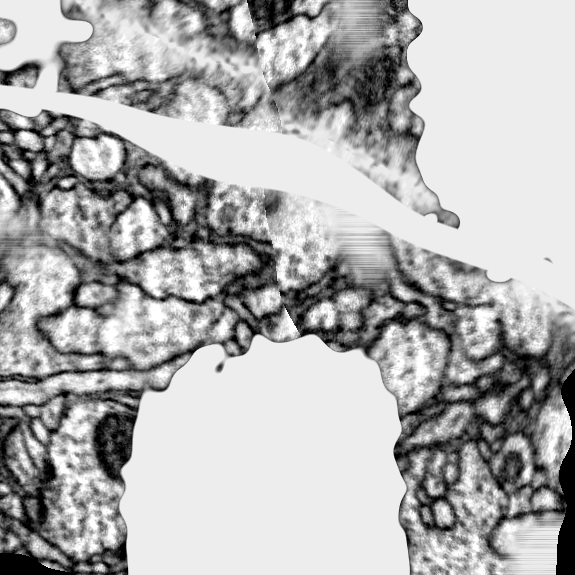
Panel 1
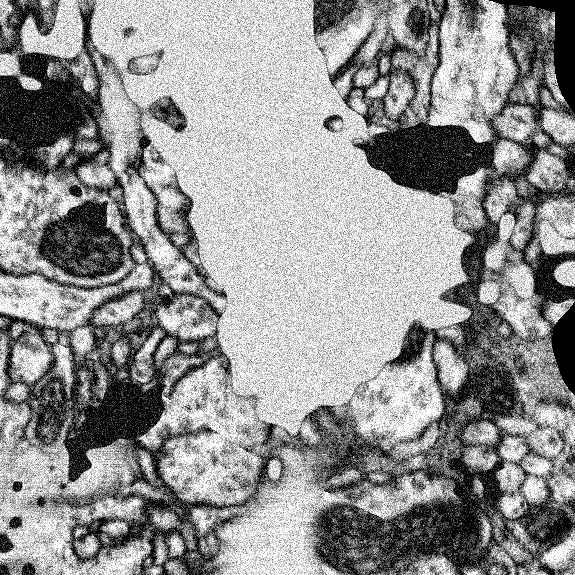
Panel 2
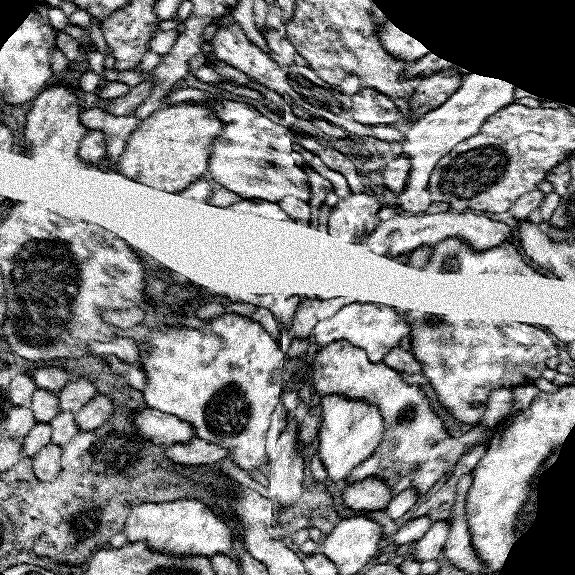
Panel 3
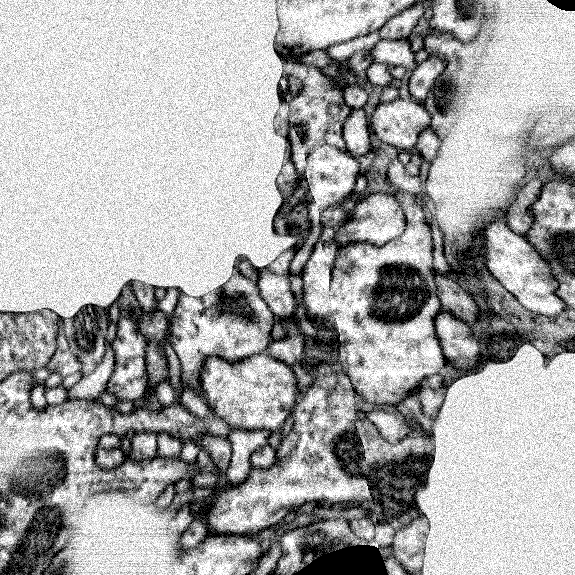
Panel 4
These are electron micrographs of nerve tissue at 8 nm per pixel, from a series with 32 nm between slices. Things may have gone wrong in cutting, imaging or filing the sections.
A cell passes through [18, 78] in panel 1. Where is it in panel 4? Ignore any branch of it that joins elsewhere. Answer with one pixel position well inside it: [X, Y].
[424, 77]

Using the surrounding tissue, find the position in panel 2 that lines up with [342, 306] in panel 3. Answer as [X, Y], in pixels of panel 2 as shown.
[219, 294]

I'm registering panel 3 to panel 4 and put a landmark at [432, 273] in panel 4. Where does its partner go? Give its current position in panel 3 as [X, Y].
[220, 452]

